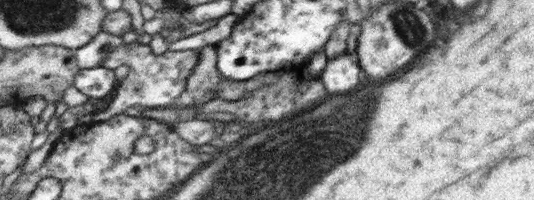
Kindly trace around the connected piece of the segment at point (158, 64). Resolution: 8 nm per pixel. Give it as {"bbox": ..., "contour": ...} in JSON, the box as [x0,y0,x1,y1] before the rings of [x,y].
{"bbox":[89,41,197,123],"contour":[[[137,41],[115,48],[103,60],[101,66],[113,70],[119,65],[127,65],[127,75],[125,75],[125,78],[118,80],[119,85],[117,85],[115,95],[111,97],[111,101],[99,111],[96,111],[89,120],[94,123],[102,122],[110,117],[119,116],[125,109],[135,107],[135,105],[164,108],[166,105],[173,106],[177,104],[177,96],[184,91],[187,76],[191,74],[197,60],[197,50],[165,51],[161,55],[153,55],[148,45],[139,44]]]}

